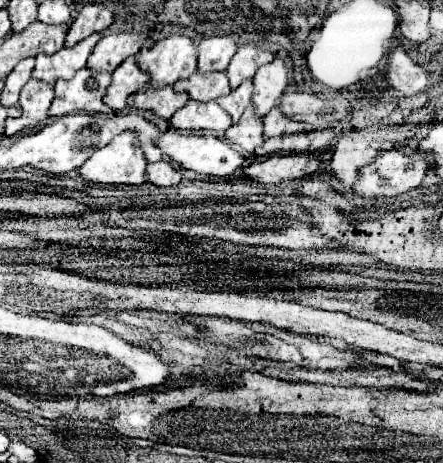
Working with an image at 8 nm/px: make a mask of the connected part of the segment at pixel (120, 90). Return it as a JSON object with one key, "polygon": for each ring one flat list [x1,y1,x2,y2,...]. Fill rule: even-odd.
{"polygon":[[128,57,112,73,112,83,108,85,108,91,104,93,104,103,114,111,122,111,126,107,126,97,140,89,148,89,148,85,150,85,148,75,140,71,134,57]]}

